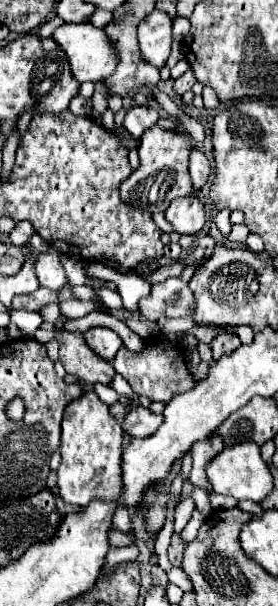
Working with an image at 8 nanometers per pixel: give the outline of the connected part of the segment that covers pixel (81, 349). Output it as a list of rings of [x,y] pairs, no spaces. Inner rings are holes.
[[[56,331],[56,341],[60,345],[60,363],[64,365],[66,373],[78,377],[86,383],[104,383],[110,385],[114,377],[114,367],[98,357],[92,349],[88,349],[82,333],[70,333],[70,331]]]

